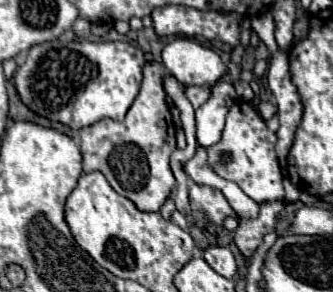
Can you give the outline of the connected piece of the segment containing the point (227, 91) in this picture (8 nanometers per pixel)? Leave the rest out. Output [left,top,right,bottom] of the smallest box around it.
[195,80,237,146]

